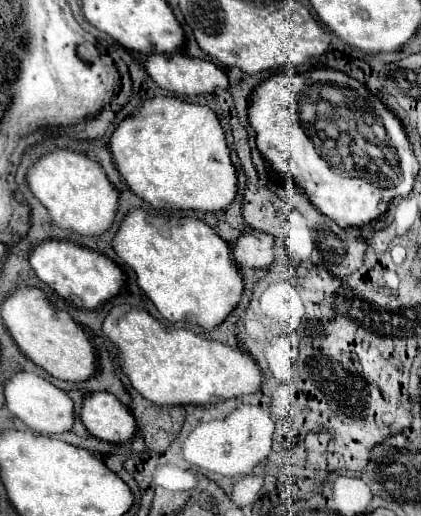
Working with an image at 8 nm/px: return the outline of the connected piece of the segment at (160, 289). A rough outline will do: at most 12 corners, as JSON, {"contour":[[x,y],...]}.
{"contour":[[133,209],[113,249],[169,323],[213,329],[241,299],[197,217]]}

